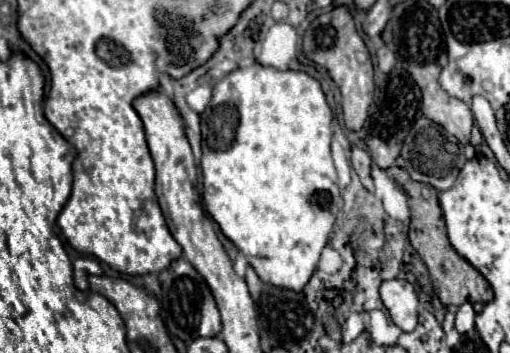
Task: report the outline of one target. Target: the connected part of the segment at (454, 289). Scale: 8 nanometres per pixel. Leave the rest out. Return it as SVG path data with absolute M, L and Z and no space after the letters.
M390 166L386 170L388 178L402 184L406 196L408 196L408 204L410 204L410 212L412 212L412 220L410 220L410 244L414 246L414 250L420 254L420 258L426 262L428 272L430 272L430 280L434 286L434 292L438 294L440 302L444 306L460 306L464 302L482 302L488 304L494 300L494 292L490 288L490 284L484 280L484 276L470 266L464 258L460 258L456 254L456 250L452 248L452 244L448 242L446 236L446 226L444 226L444 218L442 218L442 210L438 206L438 198L436 198L436 190L428 188L426 184L416 184L408 172L404 172L398 166Z

